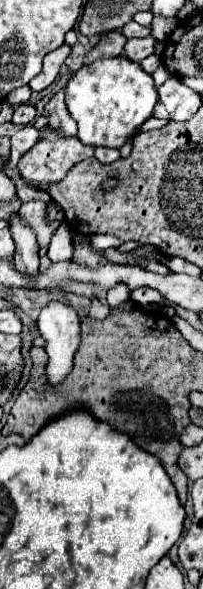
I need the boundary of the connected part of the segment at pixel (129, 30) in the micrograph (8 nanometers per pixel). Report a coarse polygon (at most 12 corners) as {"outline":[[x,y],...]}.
{"outline":[[134,20],[120,30],[126,38],[148,36],[150,28],[138,26]]}

